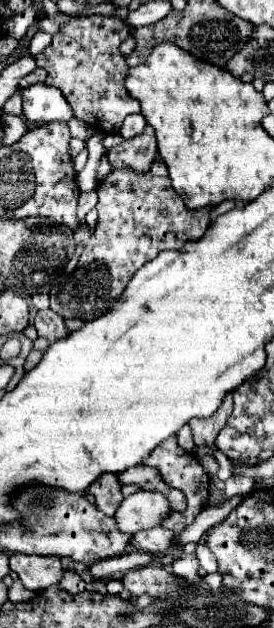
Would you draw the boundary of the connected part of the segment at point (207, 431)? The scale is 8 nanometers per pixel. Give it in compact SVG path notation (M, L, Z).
M231 394L223 400L221 408L217 410L217 414L205 418L205 420L199 420L199 418L193 418L193 422L189 422L191 430L193 430L193 440L197 446L213 446L215 444L215 438L217 434L221 432L221 428L225 426L229 414L233 410L233 398Z

